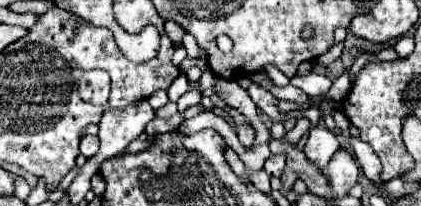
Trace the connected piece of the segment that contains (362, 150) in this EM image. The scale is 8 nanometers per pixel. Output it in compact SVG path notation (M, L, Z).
M349 138L349 144L351 144L351 148L353 148L353 154L355 154L359 166L363 168L363 174L365 174L371 182L375 182L375 184L379 184L379 186L385 186L385 182L381 180L381 160L379 160L379 156L373 152L373 148L371 148L369 144L365 144L363 140L357 140L357 138Z

